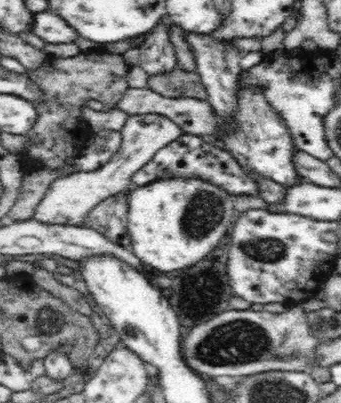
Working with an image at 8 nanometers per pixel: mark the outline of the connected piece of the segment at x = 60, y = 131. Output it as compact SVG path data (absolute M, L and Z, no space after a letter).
M97 50L69 58L49 56L41 68L28 71L28 77L42 90L44 99L33 104L38 117L34 127L25 135L27 157L30 156L33 163L41 163L43 168L62 171L66 176L67 167L74 165L75 157L93 135L83 121L82 107L90 100L97 100L107 109L115 109L129 88L127 74L130 68L122 55Z

